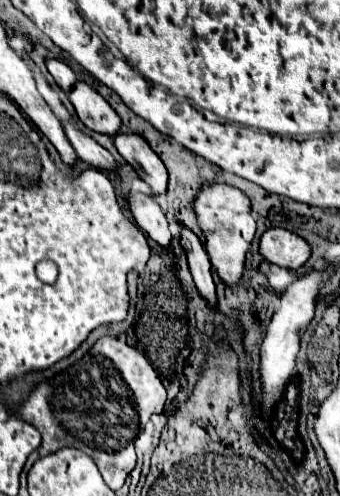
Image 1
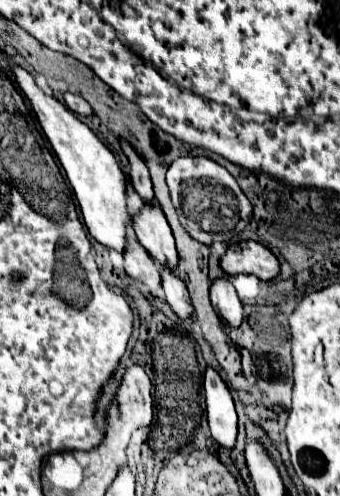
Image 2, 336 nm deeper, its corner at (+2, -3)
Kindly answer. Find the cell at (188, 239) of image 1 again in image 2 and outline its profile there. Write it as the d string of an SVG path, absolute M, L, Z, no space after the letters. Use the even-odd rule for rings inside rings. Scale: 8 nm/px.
M206 368L204 390L206 390L206 416L208 416L210 436L220 448L230 452L236 446L236 434L238 434L236 420L238 418L236 418L230 390L214 368Z

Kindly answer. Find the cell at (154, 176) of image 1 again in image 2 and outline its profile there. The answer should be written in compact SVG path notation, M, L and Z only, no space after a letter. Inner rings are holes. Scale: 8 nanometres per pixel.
M156 202L144 204L142 214L134 218L134 232L138 236L138 242L144 246L144 250L158 260L164 268L176 270L178 266L178 252L174 246L172 230Z

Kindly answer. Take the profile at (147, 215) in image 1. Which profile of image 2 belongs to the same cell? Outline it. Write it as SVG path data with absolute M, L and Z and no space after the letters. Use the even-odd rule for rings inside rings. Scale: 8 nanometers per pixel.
M164 268L162 288L164 288L164 294L166 294L166 304L170 304L170 308L174 310L174 314L180 320L192 320L190 296L188 296L188 290L186 290L184 282L176 276L176 272Z

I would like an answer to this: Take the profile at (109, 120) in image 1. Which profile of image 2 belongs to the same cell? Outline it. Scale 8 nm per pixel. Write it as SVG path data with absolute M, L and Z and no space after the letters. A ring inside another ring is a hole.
M120 140L120 144L122 144L124 154L130 160L130 182L134 186L134 190L140 194L142 202L146 202L146 204L154 202L154 190L152 190L150 174L148 174L148 168L146 168L144 160L134 152L134 148L126 140Z

